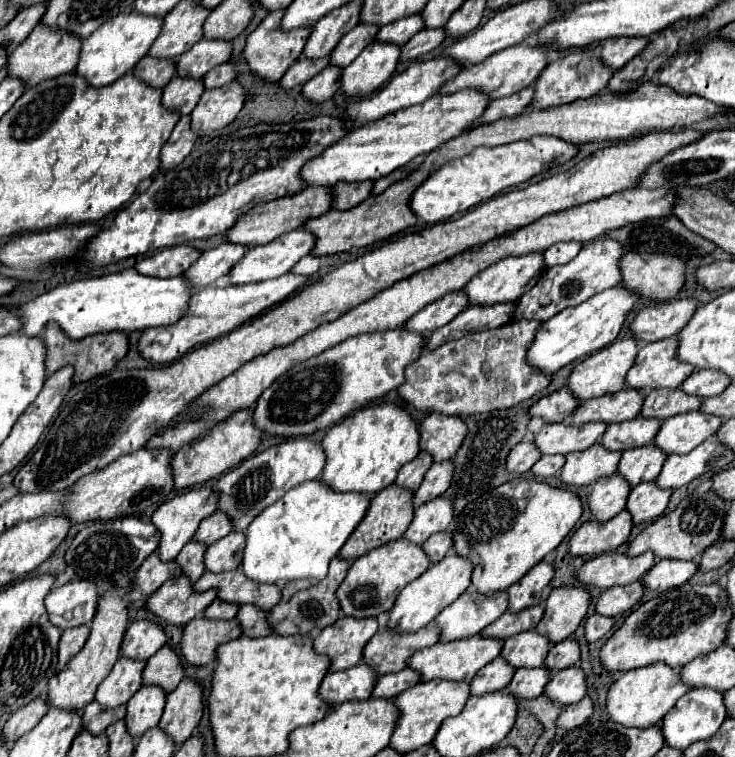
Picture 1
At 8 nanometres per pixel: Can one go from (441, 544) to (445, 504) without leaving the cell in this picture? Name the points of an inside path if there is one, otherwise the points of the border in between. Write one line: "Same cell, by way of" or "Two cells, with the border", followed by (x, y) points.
Two cells, with the border (422, 546), (432, 535), (450, 529)

